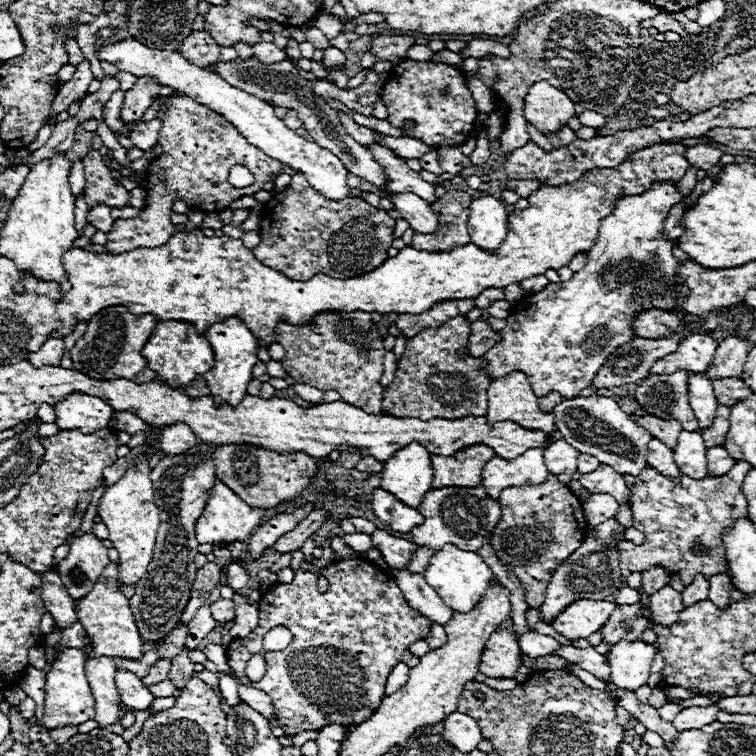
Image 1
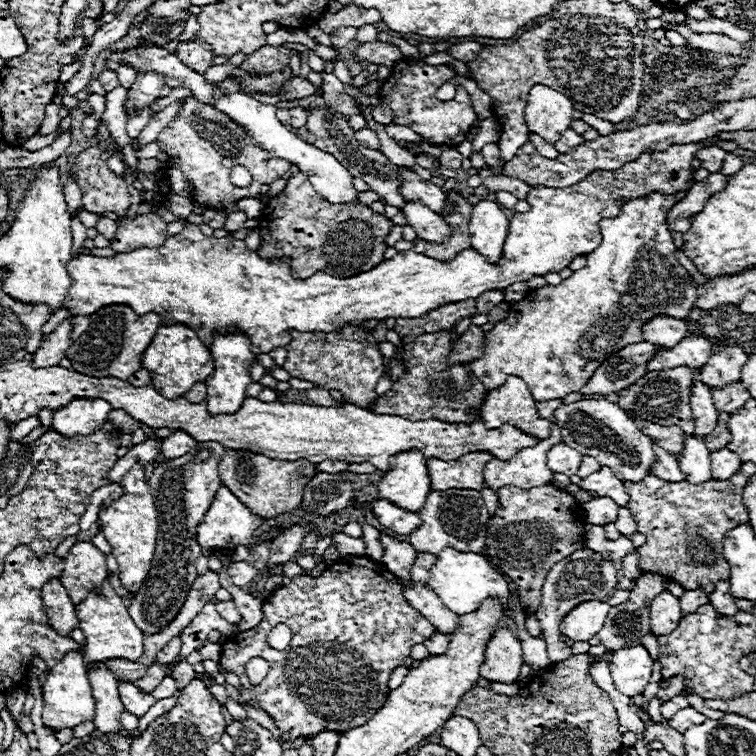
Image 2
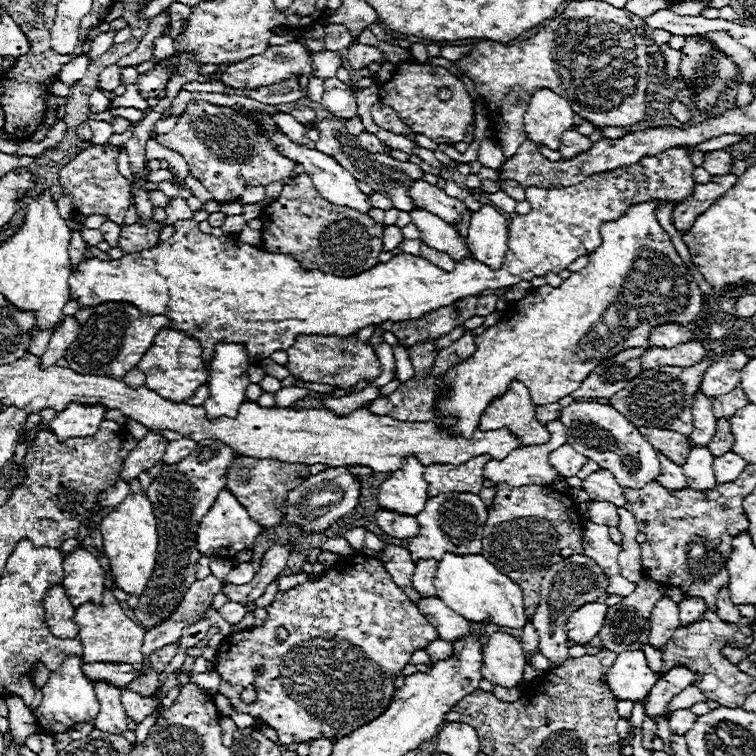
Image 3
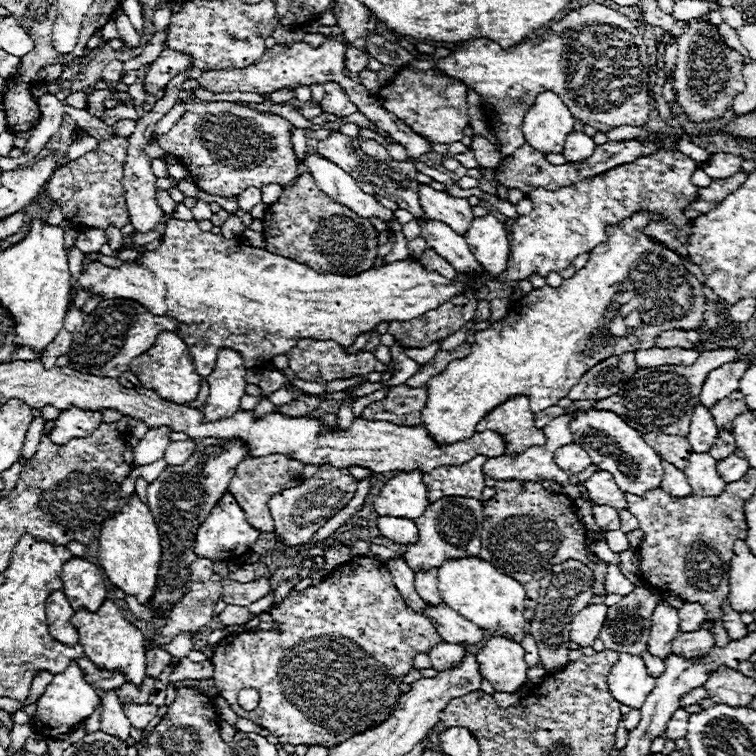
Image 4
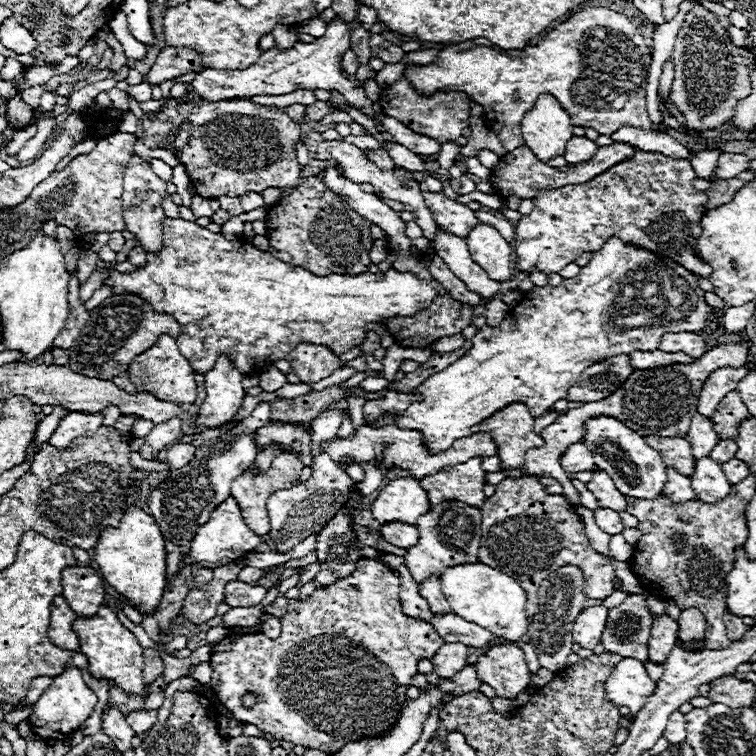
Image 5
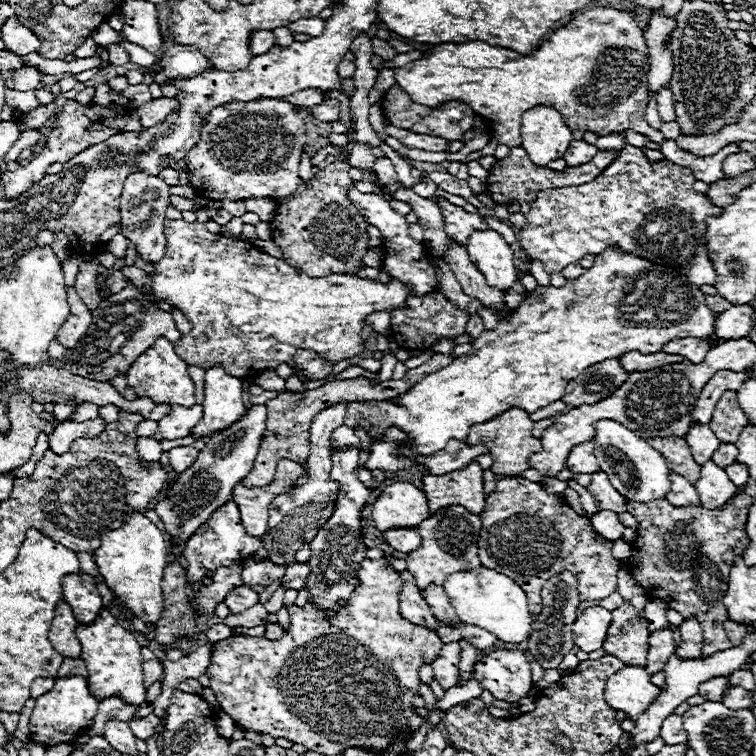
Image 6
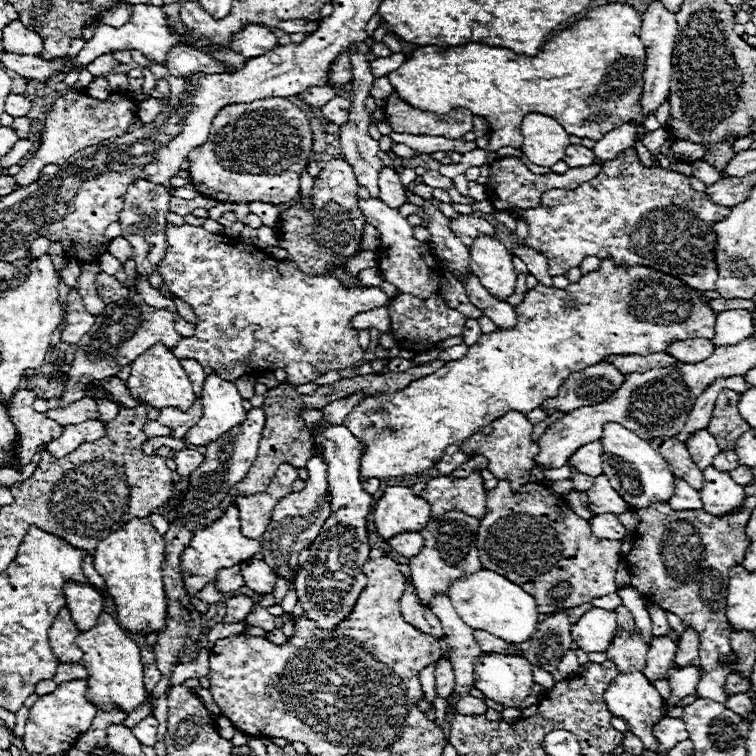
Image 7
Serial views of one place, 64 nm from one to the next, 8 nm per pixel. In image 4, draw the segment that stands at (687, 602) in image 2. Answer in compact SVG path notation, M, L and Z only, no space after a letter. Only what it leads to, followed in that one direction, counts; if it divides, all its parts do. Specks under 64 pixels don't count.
M684 604L678 610L680 618L680 632L694 632L700 630L702 624L706 622L706 612L700 604Z

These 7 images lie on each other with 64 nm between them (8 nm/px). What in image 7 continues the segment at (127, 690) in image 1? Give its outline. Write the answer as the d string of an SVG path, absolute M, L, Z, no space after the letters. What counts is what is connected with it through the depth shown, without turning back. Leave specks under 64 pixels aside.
M148 716L148 718L144 718L144 720L140 720L134 728L132 728L132 732L134 732L134 736L138 736L138 740L144 744L144 746L156 746L156 726L158 726L158 722L156 722L156 718L154 716Z

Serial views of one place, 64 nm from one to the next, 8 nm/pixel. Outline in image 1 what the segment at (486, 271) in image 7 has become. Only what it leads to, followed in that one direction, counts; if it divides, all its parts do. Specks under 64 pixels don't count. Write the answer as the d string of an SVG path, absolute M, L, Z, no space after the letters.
M480 196L470 202L470 238L472 244L486 252L494 252L508 232L508 212L502 200Z

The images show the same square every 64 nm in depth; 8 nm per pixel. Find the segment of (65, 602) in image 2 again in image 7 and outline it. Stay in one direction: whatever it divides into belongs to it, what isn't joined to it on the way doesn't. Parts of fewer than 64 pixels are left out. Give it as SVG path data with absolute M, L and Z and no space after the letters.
M68 608L58 612L58 620L54 620L54 624L50 626L50 646L62 664L82 662L84 652L76 646L78 634L80 632L78 632Z

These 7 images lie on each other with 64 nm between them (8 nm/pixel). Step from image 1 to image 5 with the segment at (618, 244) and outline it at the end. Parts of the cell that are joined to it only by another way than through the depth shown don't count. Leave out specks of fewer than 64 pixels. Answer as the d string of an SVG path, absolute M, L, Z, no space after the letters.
M610 238L576 278L564 278L560 286L534 286L496 328L478 330L474 346L460 360L414 390L422 396L420 402L412 402L400 416L388 414L366 424L394 422L398 428L418 430L426 448L440 452L454 440L470 436L474 424L508 404L522 402L534 418L540 416L556 400L566 398L568 388L596 362L634 350L654 352L668 332L700 334L706 330L708 314L704 290L686 268Z

